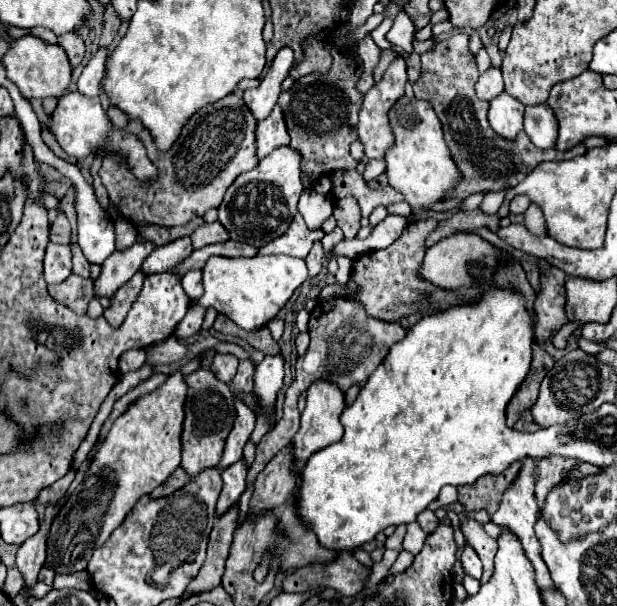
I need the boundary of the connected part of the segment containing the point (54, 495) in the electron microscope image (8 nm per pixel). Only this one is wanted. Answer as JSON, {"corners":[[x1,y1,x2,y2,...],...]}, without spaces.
{"corners":[[69,470,69,472,60,480,56,481,49,487,44,488,37,500,36,503,43,504,45,506,56,504,59,502,68,491,68,488,75,477,74,470]]}

